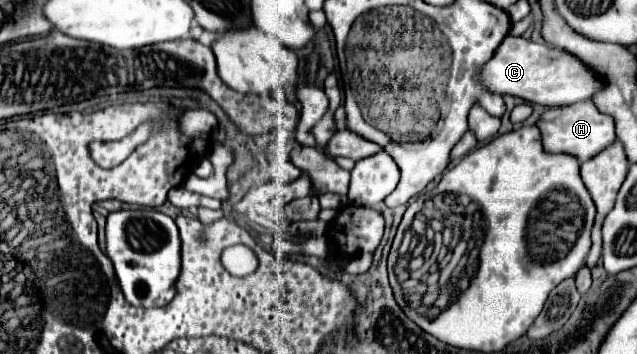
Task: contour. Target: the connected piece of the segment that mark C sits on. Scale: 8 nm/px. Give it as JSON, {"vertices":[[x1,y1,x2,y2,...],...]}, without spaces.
{"vertices":[[506,36,494,58,482,68,482,82,496,94,520,96,542,106,568,106,574,102,590,100,596,92,606,88,604,76,600,76,578,56,562,48,536,44,522,36]]}

